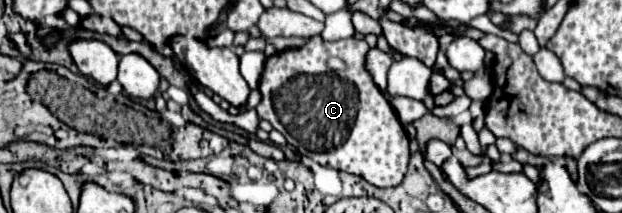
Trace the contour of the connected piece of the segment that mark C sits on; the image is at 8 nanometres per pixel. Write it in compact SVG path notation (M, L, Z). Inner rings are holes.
M312 36L300 48L276 52L266 60L262 70L258 86L262 100L256 106L256 112L260 118L268 120L280 134L284 134L286 142L302 156L312 158L320 166L350 172L362 176L374 186L388 188L402 182L410 158L410 148L408 136L394 108L372 82L370 74L364 70L364 54L368 52L368 48L370 46L366 44L366 40L356 36L338 42L326 42L322 36ZM332 58L338 58L342 62L338 70L332 70L328 66Z

